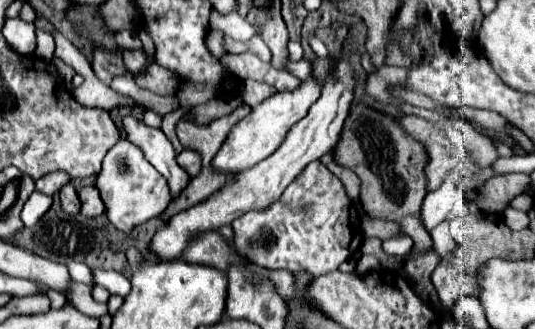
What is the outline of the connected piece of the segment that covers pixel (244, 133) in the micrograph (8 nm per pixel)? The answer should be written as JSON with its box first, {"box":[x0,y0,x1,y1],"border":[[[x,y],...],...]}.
{"box":[213,71,321,173],"border":[[[311,71],[311,77],[301,81],[301,85],[295,87],[293,91],[279,91],[269,99],[261,101],[259,105],[255,105],[251,113],[231,129],[227,141],[221,145],[217,157],[213,159],[213,167],[223,173],[233,173],[233,171],[245,171],[257,165],[259,161],[267,159],[285,141],[289,129],[309,113],[309,107],[319,99],[319,95],[321,95],[321,85],[319,79],[315,77],[315,71]]]}

